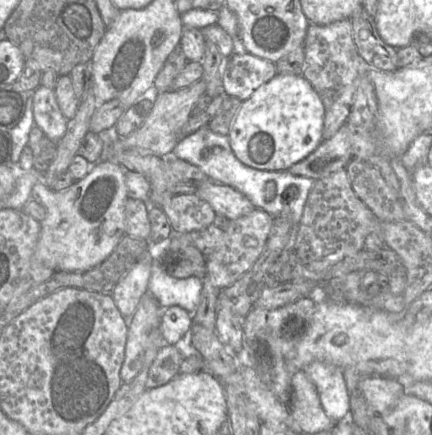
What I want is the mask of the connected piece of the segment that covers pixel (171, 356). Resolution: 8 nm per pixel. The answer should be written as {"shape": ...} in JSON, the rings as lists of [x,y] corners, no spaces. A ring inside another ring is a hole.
{"shape":[[[164,344],[149,369],[146,388],[153,389],[168,383],[179,371],[183,356],[173,344]]]}

